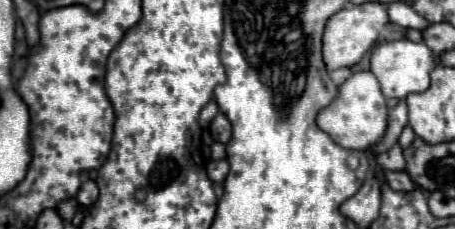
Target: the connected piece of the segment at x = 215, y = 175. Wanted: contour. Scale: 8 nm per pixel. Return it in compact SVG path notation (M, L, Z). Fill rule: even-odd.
M215 160L207 164L207 174L213 182L223 182L227 172L229 172L229 164L225 160Z

